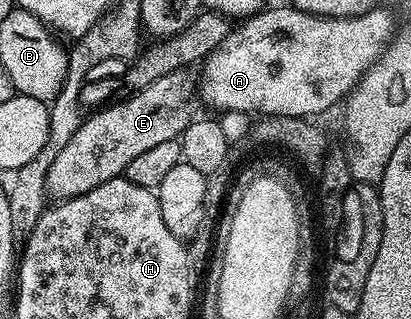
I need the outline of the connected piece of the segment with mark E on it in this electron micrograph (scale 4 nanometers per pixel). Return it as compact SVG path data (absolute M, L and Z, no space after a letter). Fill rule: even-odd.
M188 68L169 72L123 100L89 113L66 148L55 157L46 176L47 193L53 199L63 200L90 192L112 178L121 177L127 165L142 152L179 139L197 113L198 78L191 72Z

